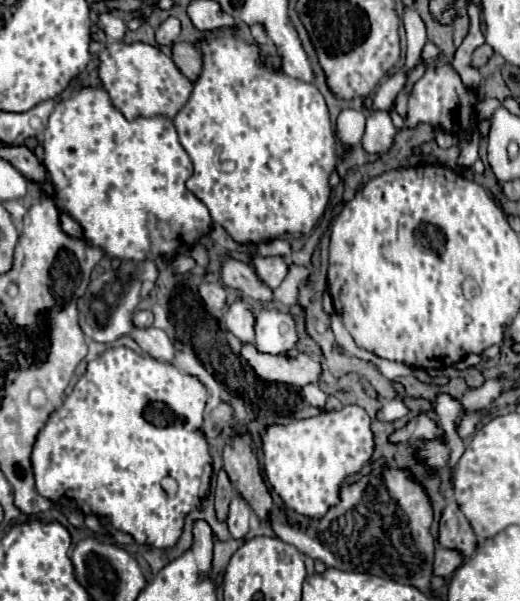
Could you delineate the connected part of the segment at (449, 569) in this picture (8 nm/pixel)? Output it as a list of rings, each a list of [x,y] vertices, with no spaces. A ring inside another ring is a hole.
[[[437,548],[435,552],[435,574],[437,576],[451,576],[463,562],[461,552],[449,548]]]

